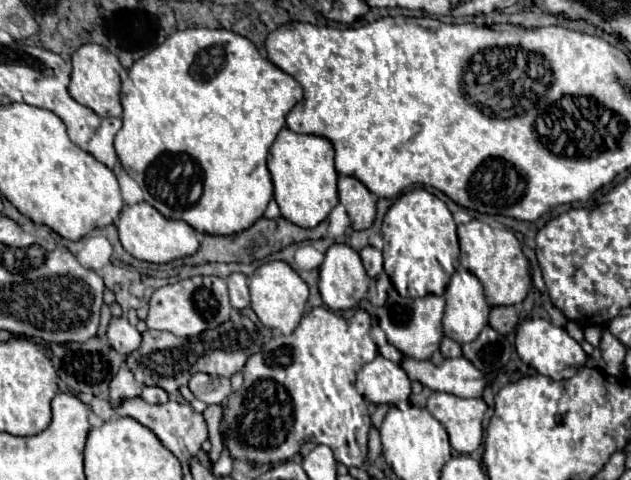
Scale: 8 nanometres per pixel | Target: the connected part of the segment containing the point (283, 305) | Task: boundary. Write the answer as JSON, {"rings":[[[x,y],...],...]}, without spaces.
{"rings":[[[273,260],[261,264],[249,278],[249,290],[251,290],[251,308],[267,328],[279,330],[283,334],[291,334],[291,330],[295,330],[295,326],[303,316],[309,290],[307,284],[287,262]]]}

